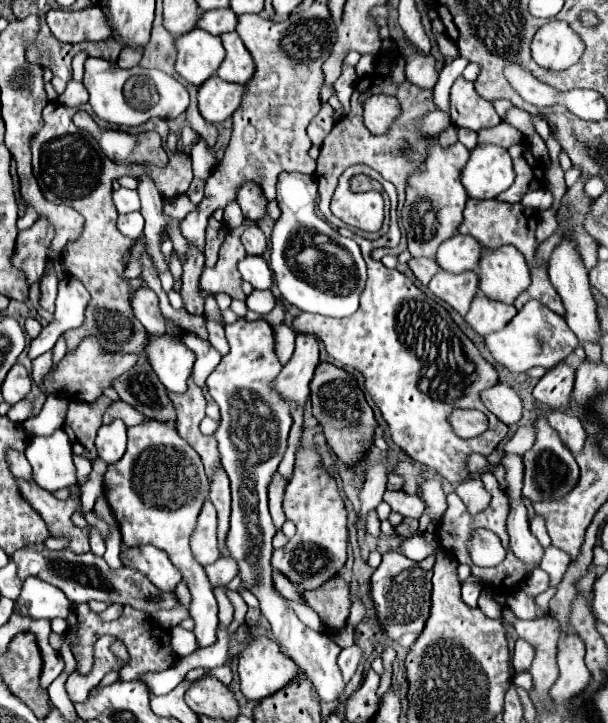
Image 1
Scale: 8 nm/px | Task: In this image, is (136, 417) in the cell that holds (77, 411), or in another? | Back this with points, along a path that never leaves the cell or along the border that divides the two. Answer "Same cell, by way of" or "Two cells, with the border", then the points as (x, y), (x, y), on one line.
Two cells, with the border (103, 425), (104, 412), (108, 409), (108, 406), (110, 406), (110, 404), (113, 402)

